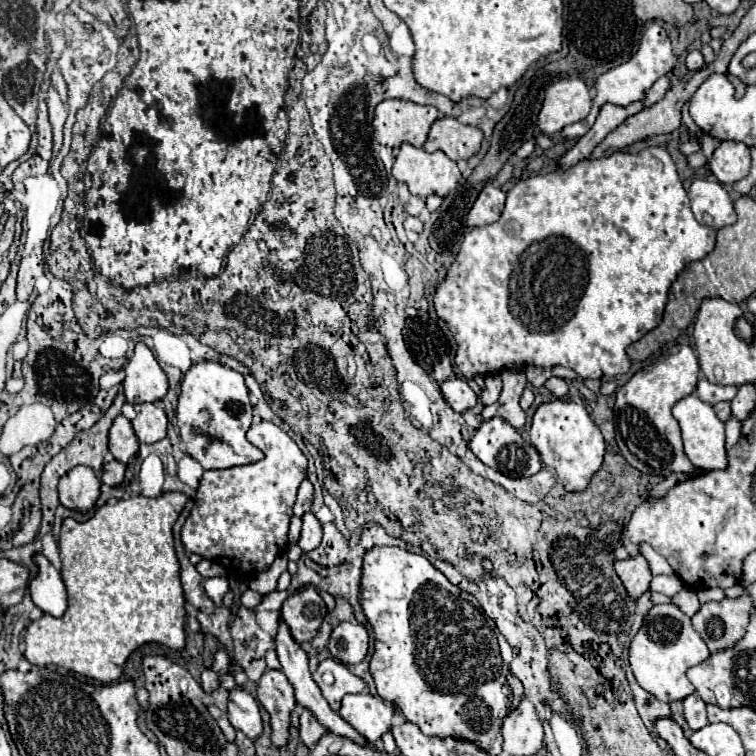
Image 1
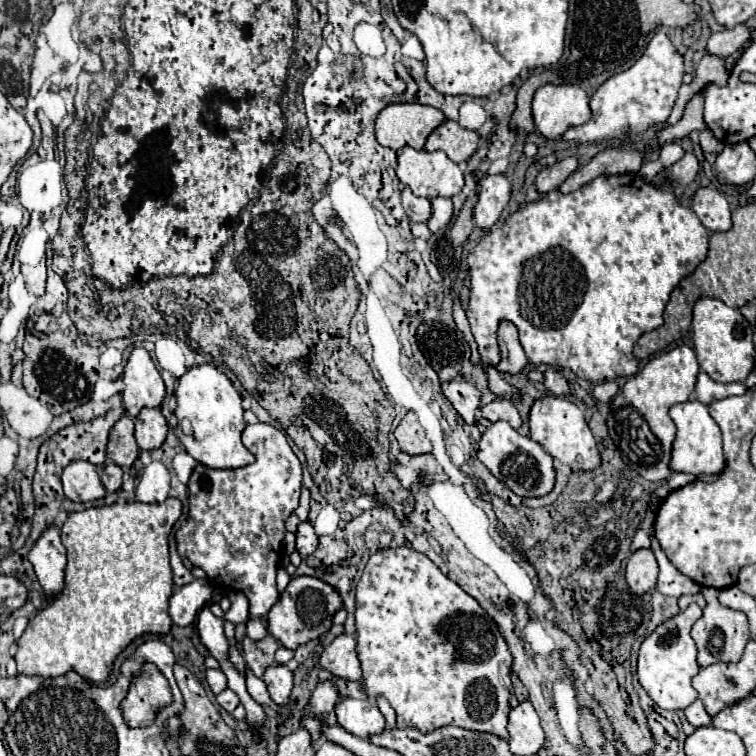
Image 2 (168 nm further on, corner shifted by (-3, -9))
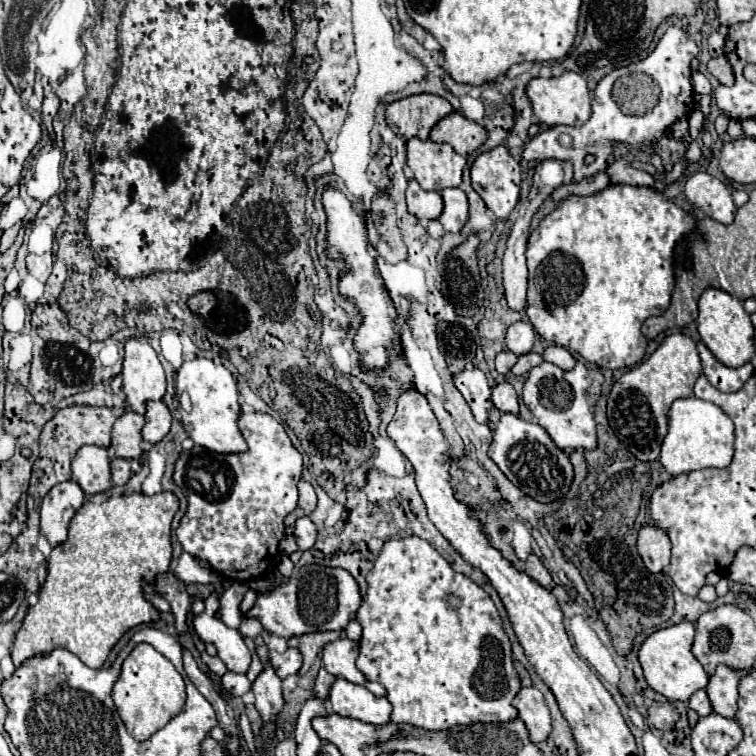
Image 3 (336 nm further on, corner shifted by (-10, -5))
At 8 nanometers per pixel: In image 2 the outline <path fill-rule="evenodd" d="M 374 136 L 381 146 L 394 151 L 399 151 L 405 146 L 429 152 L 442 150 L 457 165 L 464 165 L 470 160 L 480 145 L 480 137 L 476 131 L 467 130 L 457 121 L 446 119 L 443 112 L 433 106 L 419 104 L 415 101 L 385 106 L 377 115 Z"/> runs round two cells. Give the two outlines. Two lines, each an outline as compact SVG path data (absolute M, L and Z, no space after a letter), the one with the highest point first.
M415 101L389 104L377 115L374 136L381 146L394 151L405 146L421 150L429 134L445 119L441 110Z
M445 119L425 141L424 150L442 150L457 165L464 165L474 155L480 145L476 131L467 130L457 121Z

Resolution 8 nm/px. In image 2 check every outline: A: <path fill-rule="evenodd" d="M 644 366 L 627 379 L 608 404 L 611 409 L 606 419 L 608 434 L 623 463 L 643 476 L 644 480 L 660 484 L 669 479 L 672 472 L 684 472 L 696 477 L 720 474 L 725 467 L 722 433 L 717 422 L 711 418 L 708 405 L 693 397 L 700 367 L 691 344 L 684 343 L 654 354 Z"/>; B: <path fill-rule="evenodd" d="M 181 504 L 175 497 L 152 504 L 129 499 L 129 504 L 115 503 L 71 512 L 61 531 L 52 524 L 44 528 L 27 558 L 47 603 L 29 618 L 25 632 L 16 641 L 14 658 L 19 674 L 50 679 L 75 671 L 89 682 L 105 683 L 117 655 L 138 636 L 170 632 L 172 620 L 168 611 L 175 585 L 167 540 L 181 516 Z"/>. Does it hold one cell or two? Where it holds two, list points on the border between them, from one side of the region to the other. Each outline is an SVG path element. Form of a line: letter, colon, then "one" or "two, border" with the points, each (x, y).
A: two, border (693, 397), (675, 403), (668, 410), (676, 429), (668, 462), (668, 467), (672, 471)
B: two, border (60, 531), (59, 536), (66, 559), (63, 582), (59, 591), (47, 600)

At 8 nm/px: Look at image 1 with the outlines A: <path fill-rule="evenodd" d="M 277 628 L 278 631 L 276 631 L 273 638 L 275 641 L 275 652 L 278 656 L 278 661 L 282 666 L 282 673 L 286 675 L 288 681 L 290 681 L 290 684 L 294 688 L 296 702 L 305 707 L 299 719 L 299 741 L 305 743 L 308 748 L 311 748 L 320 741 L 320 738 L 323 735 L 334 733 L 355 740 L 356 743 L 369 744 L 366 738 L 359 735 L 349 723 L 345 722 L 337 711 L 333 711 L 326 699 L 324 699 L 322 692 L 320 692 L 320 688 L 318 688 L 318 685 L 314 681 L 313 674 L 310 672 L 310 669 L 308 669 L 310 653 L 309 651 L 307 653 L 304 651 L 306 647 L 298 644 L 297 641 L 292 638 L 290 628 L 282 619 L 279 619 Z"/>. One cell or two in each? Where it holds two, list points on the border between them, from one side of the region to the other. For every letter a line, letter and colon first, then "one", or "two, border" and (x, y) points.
A: two, border (305, 709), (307, 708), (329, 732)

